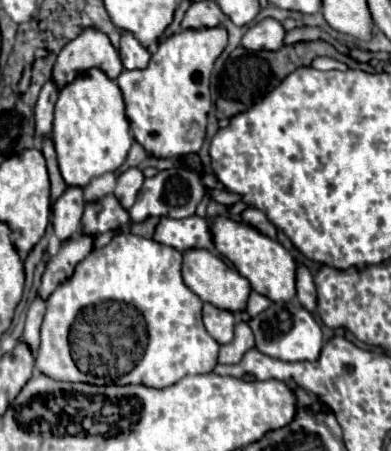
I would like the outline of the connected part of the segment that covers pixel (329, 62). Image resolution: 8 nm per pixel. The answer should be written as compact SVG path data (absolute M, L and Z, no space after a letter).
M318 57L318 59L314 61L314 67L316 67L316 69L322 69L322 71L328 71L328 69L346 71L346 69L348 69L348 65L340 63L340 61L336 61L336 59L330 59L330 57Z

